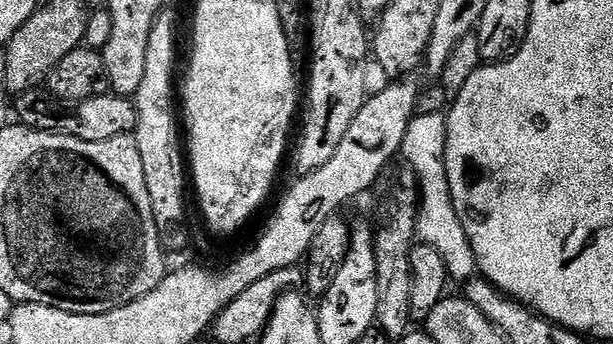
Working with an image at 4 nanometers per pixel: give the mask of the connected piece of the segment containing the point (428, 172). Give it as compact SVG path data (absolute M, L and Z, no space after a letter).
M416 112L405 131L402 160L407 160L406 168L414 173L419 181L419 217L415 221L415 235L422 244L433 247L445 259L448 278L452 282L466 283L476 276L479 264L473 255L473 243L469 243L469 235L465 235L465 227L461 227L461 219L457 219L457 211L453 207L453 195L449 191L449 175L445 163L445 147L447 146L447 118L440 113Z

